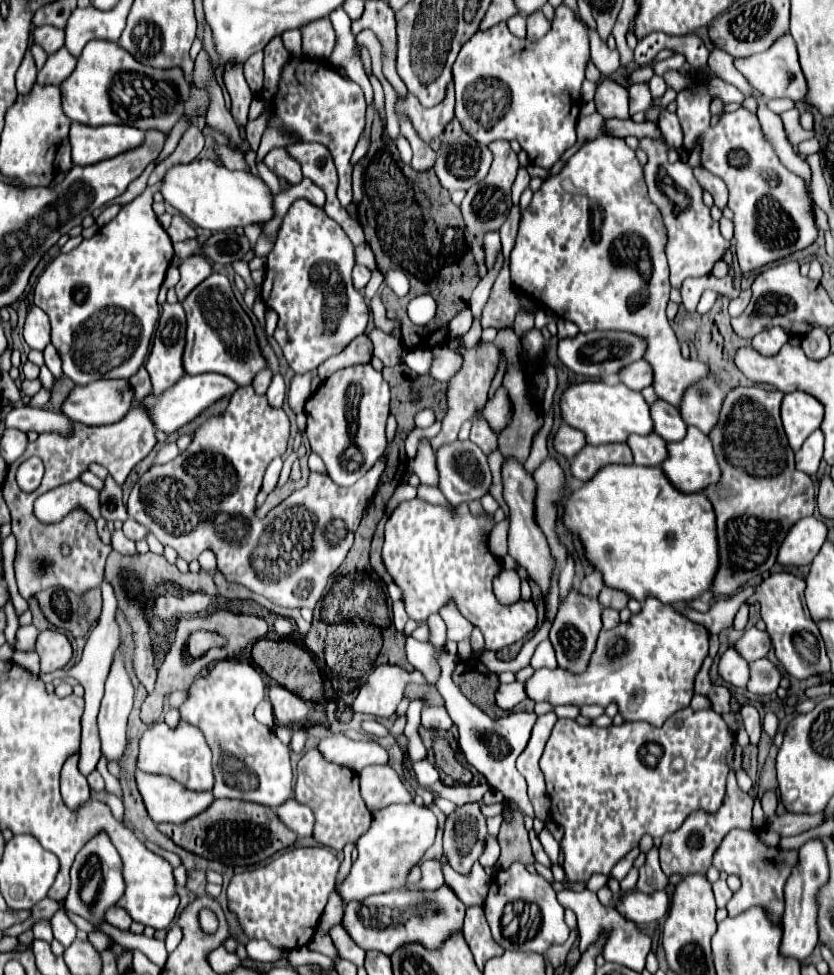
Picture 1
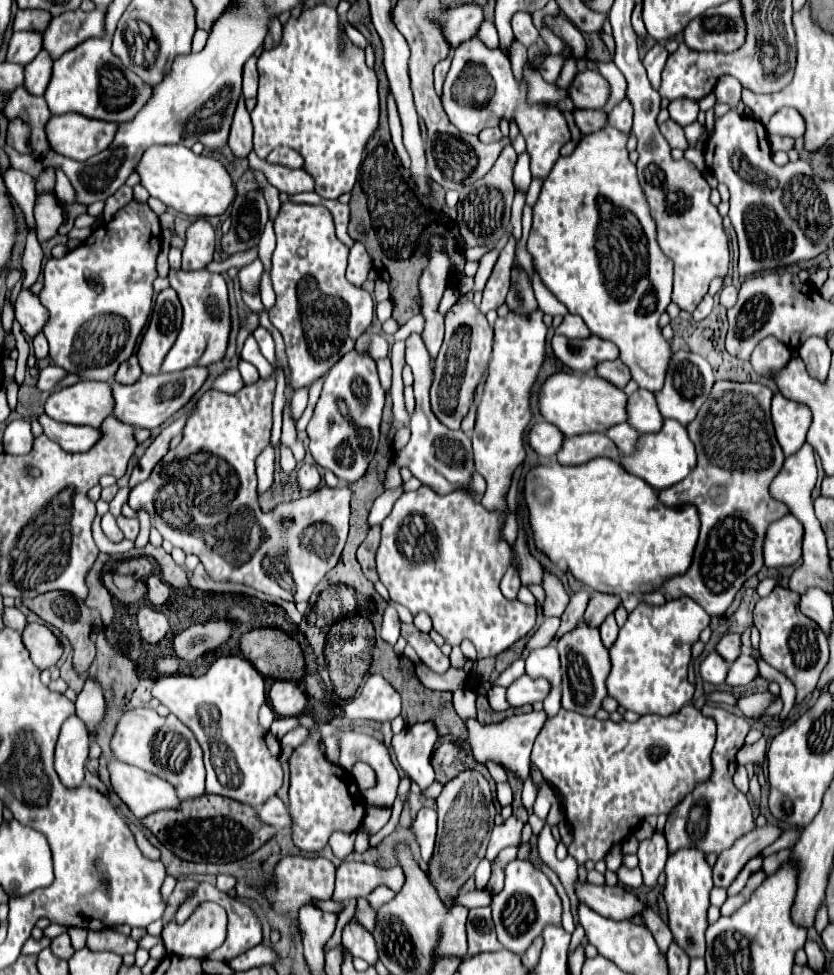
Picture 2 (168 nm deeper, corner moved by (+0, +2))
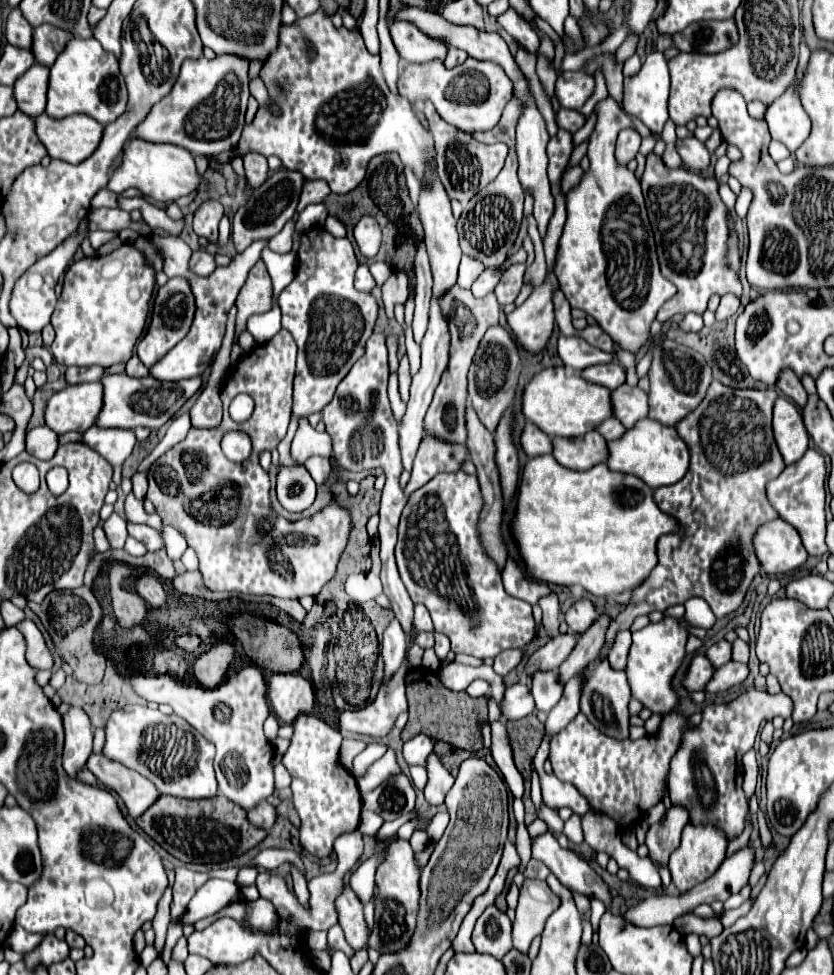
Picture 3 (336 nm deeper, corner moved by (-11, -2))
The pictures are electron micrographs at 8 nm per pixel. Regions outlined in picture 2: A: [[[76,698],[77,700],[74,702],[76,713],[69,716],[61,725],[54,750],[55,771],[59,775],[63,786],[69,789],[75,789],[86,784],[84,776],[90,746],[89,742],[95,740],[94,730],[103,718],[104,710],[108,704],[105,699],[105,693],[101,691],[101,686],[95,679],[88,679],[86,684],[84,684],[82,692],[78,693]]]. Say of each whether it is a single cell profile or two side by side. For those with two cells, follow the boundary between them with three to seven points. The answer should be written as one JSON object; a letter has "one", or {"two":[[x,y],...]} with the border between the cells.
{"A":{"two":[[76,712],[76,715],[86,725],[92,740]]}}

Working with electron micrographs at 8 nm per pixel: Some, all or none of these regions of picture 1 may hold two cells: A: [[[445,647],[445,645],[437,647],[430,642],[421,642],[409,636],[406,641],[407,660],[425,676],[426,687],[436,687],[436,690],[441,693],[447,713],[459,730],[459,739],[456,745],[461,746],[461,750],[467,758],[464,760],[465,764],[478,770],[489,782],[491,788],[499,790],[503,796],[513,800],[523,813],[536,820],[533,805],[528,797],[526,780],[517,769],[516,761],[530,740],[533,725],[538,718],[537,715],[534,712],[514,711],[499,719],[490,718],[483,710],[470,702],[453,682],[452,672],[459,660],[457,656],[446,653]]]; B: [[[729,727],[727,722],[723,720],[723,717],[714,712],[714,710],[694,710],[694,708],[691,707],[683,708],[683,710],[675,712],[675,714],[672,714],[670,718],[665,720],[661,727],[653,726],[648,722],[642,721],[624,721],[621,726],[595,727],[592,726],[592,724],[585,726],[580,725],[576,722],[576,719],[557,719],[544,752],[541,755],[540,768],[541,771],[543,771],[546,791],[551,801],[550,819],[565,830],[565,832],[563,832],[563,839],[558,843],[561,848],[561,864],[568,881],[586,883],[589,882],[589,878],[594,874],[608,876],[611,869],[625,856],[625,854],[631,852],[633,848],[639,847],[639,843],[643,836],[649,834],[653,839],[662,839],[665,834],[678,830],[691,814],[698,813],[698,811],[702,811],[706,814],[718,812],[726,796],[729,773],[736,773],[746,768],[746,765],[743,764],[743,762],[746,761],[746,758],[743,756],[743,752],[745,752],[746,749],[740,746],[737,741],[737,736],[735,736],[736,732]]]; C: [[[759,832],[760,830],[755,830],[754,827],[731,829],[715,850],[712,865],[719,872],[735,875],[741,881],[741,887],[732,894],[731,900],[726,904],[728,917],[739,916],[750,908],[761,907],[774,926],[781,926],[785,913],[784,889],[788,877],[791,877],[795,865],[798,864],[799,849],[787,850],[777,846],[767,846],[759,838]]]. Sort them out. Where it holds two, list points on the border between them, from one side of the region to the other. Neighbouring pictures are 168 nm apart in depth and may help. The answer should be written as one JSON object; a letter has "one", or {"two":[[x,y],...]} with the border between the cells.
{"A":{"two":[[444,652],[438,659],[440,675],[436,681],[436,686]]},"B":"one","C":"one"}

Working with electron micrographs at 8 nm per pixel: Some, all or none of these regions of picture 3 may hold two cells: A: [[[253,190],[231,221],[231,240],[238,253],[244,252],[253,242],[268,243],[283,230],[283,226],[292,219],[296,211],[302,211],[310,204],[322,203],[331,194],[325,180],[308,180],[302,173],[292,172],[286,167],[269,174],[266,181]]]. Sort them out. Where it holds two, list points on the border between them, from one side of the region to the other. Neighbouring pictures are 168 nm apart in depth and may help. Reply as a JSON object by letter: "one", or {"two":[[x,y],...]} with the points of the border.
{"A":{"two":[[305,179],[301,185],[300,195],[296,204],[297,210]]}}

